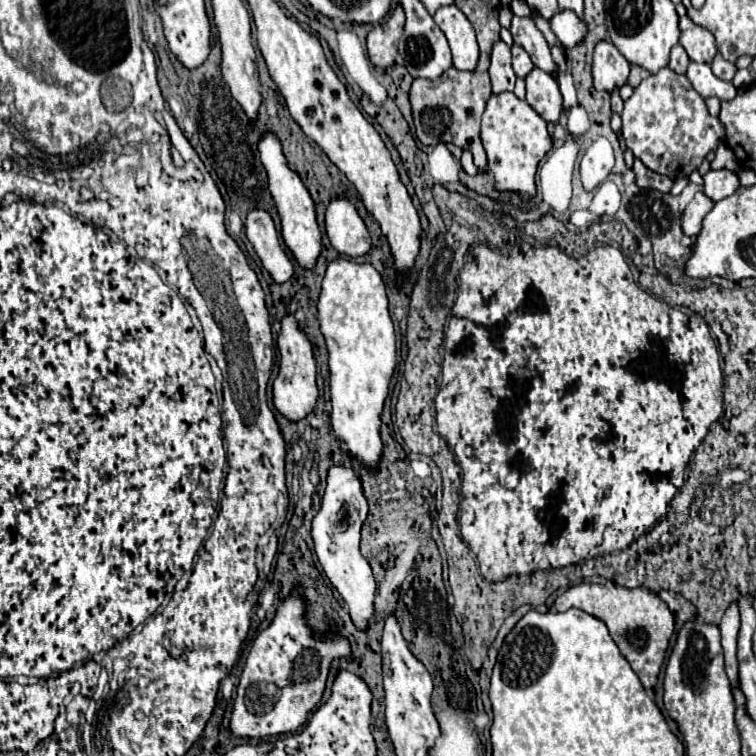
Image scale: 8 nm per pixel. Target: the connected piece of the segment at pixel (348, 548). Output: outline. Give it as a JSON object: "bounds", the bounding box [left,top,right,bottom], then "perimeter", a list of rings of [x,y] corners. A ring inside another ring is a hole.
{"bounds":[311,466,375,630],"perimeter":[[[331,466],[327,472],[327,488],[321,500],[321,510],[313,518],[311,536],[315,542],[315,554],[319,558],[319,564],[323,566],[329,582],[345,600],[355,626],[361,630],[367,628],[369,618],[373,616],[375,600],[375,580],[371,574],[371,566],[359,552],[359,532],[361,524],[367,518],[367,512],[367,498],[355,470],[345,466]]]}

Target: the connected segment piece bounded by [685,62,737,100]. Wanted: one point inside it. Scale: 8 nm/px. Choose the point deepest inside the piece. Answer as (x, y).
(704, 81)

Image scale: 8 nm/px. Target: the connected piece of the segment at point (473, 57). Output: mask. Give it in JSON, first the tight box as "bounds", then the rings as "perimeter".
{"bounds":[433,4,479,70],"perimeter":[[[451,4],[439,8],[433,18],[449,40],[453,52],[453,66],[459,70],[473,70],[479,60],[479,46],[475,40],[475,30],[467,16],[455,4]]]}

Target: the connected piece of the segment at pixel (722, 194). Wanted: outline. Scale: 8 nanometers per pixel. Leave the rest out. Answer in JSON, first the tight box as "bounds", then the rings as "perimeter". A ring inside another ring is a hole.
{"bounds":[703,170,739,200],"perimeter":[[[709,170],[705,176],[705,186],[703,186],[703,192],[713,200],[721,200],[721,198],[727,198],[731,196],[737,188],[739,188],[739,178],[735,172],[729,172],[729,170]]]}

